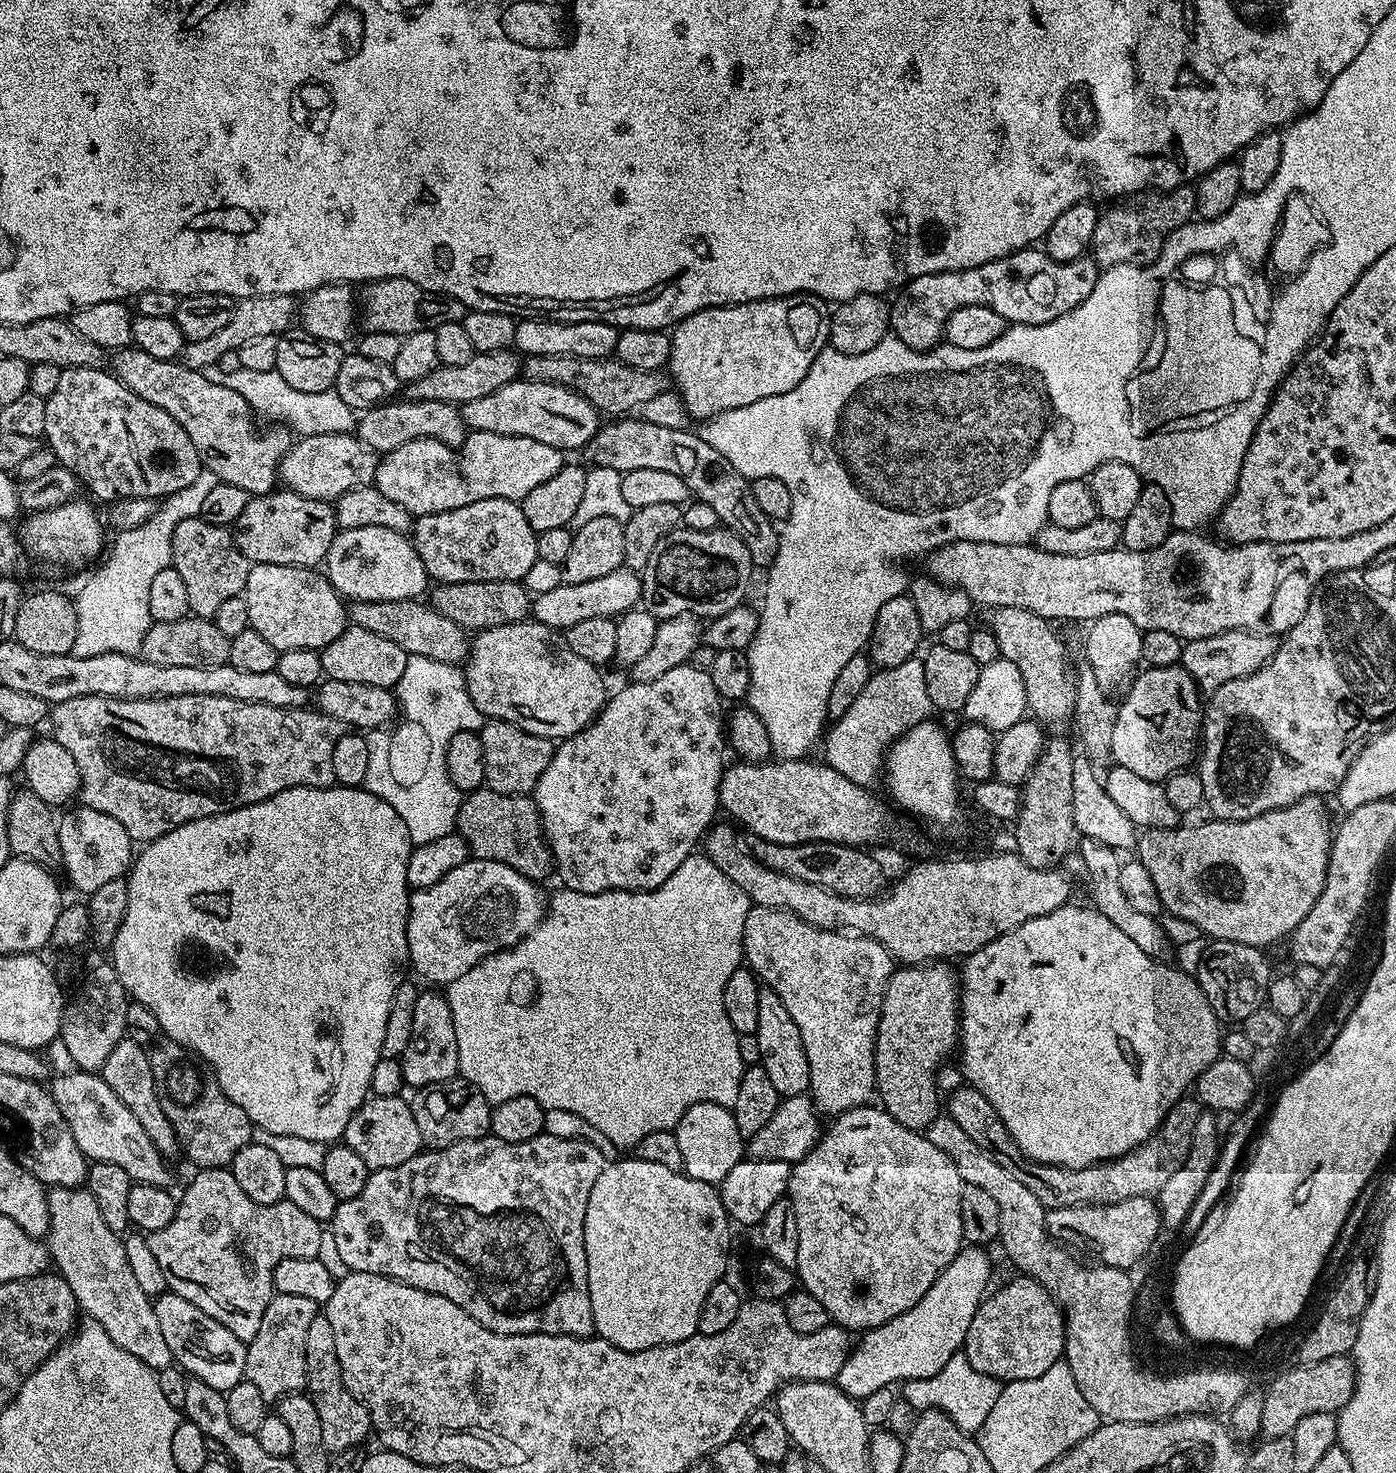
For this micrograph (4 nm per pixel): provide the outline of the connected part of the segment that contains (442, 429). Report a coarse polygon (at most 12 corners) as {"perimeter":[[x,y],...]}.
{"perimeter":[[393,398],[361,411],[354,435],[378,454],[406,442],[461,448],[455,404]]}

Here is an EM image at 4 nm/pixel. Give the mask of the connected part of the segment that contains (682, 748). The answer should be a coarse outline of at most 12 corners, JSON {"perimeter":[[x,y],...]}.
{"perimeter":[[711,671],[628,682],[534,789],[555,875],[649,892],[717,819]]}

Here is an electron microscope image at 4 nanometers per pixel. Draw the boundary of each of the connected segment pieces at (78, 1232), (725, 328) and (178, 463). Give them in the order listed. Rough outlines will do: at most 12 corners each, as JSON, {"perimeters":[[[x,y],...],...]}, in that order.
{"perimeters":[[[87,1187],[48,1188],[48,1256],[79,1311],[157,1370],[155,1303]],[[811,294],[671,329],[689,417],[786,394],[828,344]],[[103,367],[66,368],[43,439],[98,499],[202,471],[186,430]]]}

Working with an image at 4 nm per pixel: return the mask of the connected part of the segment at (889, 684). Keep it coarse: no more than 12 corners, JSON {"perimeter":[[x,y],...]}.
{"perimeter":[[920,658],[873,671],[824,736],[823,763],[871,789],[888,751],[892,692]]}

